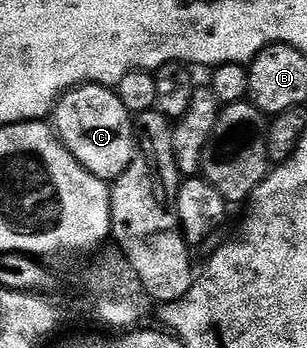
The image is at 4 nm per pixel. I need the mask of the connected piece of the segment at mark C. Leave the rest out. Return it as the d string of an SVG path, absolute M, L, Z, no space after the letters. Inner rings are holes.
M84 84L68 90L53 111L55 133L73 156L93 176L104 180L120 178L137 157L137 122L109 86Z

